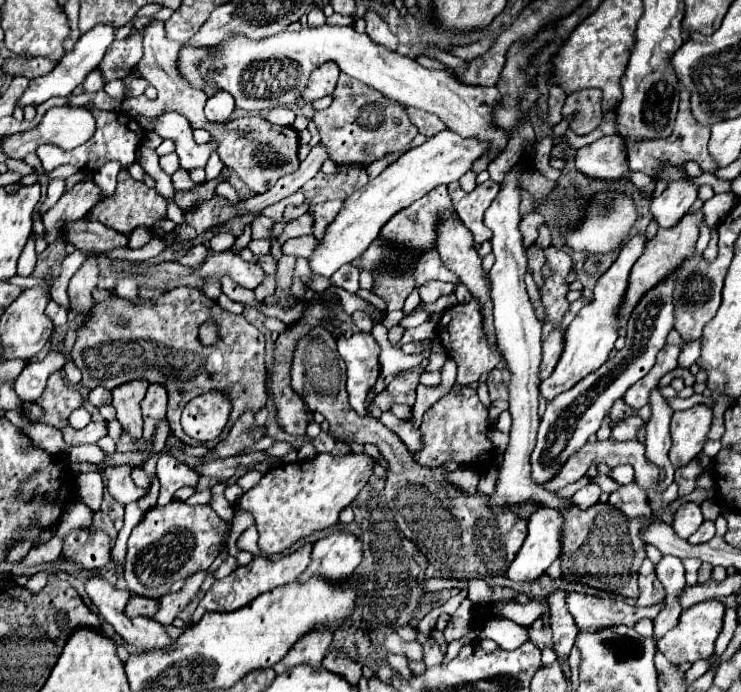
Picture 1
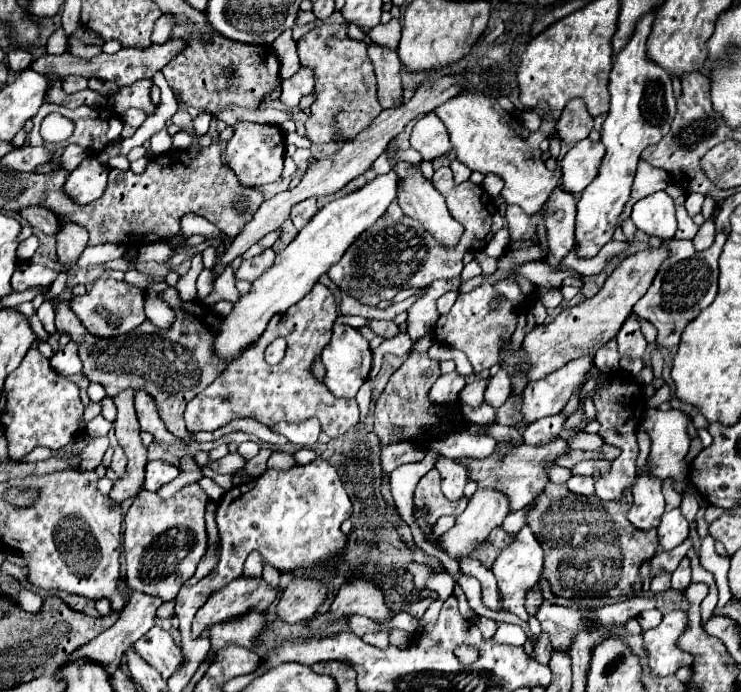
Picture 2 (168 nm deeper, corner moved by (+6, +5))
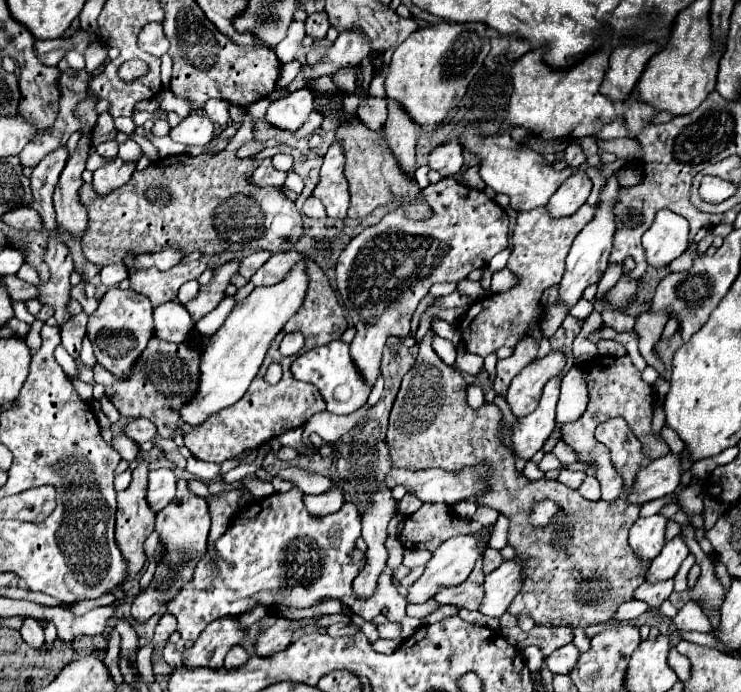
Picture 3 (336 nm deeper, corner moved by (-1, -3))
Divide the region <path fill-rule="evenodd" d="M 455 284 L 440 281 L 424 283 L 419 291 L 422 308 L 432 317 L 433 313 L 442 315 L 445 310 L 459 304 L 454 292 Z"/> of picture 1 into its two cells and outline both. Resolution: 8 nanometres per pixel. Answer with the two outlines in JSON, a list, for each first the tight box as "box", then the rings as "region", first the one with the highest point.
[{"box":[419,281,455,304],"region":[[[440,281],[424,283],[419,291],[422,304],[428,304],[438,300],[442,296],[448,296],[455,292],[455,284]]]},{"box":[421,293,459,317],"region":[[[454,293],[448,296],[442,296],[435,300],[434,302],[423,304],[421,307],[429,313],[430,317],[432,317],[433,313],[437,313],[438,316],[442,315],[445,310],[450,309],[455,304],[459,304]]]}]

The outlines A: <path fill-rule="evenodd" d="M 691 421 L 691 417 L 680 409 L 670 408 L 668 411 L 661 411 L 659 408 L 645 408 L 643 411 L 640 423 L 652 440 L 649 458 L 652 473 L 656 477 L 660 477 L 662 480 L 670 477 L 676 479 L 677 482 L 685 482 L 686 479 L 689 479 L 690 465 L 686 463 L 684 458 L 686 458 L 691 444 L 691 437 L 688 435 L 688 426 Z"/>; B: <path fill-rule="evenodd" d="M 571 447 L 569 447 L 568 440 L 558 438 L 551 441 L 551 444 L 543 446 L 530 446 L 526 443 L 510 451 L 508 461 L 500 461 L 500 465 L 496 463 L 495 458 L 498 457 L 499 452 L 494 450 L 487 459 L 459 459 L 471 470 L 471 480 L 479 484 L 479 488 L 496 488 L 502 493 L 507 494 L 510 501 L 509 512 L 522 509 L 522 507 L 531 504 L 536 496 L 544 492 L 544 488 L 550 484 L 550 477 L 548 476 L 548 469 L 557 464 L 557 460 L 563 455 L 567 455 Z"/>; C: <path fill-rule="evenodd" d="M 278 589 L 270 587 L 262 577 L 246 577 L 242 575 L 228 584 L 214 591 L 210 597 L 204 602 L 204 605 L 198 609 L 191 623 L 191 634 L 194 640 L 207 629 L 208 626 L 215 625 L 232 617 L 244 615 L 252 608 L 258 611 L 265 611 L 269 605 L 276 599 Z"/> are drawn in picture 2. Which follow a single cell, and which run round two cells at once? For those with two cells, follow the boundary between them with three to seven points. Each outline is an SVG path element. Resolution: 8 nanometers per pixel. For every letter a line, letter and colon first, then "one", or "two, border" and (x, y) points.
A: one
B: one
C: one

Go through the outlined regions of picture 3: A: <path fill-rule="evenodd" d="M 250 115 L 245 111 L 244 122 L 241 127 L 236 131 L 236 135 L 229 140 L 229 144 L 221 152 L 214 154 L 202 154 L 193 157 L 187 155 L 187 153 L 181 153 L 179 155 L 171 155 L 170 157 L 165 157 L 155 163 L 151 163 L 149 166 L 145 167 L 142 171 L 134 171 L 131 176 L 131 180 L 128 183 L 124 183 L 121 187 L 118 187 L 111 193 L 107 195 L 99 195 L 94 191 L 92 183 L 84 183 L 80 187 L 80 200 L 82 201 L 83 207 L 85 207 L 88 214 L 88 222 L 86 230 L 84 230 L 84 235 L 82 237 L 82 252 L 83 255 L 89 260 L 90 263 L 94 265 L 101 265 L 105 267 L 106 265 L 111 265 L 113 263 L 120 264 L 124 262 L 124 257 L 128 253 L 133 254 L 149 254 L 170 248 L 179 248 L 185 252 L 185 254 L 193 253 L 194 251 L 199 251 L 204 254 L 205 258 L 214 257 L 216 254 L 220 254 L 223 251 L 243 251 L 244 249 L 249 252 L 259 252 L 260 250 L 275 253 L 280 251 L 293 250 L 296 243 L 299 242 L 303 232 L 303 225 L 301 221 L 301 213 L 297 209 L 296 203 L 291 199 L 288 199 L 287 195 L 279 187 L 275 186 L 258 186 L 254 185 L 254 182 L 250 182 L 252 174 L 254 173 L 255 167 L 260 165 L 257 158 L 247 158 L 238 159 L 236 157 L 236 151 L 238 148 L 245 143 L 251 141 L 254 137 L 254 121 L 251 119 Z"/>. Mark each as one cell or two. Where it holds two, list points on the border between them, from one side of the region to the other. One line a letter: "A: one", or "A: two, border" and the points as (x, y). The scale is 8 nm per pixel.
A: one

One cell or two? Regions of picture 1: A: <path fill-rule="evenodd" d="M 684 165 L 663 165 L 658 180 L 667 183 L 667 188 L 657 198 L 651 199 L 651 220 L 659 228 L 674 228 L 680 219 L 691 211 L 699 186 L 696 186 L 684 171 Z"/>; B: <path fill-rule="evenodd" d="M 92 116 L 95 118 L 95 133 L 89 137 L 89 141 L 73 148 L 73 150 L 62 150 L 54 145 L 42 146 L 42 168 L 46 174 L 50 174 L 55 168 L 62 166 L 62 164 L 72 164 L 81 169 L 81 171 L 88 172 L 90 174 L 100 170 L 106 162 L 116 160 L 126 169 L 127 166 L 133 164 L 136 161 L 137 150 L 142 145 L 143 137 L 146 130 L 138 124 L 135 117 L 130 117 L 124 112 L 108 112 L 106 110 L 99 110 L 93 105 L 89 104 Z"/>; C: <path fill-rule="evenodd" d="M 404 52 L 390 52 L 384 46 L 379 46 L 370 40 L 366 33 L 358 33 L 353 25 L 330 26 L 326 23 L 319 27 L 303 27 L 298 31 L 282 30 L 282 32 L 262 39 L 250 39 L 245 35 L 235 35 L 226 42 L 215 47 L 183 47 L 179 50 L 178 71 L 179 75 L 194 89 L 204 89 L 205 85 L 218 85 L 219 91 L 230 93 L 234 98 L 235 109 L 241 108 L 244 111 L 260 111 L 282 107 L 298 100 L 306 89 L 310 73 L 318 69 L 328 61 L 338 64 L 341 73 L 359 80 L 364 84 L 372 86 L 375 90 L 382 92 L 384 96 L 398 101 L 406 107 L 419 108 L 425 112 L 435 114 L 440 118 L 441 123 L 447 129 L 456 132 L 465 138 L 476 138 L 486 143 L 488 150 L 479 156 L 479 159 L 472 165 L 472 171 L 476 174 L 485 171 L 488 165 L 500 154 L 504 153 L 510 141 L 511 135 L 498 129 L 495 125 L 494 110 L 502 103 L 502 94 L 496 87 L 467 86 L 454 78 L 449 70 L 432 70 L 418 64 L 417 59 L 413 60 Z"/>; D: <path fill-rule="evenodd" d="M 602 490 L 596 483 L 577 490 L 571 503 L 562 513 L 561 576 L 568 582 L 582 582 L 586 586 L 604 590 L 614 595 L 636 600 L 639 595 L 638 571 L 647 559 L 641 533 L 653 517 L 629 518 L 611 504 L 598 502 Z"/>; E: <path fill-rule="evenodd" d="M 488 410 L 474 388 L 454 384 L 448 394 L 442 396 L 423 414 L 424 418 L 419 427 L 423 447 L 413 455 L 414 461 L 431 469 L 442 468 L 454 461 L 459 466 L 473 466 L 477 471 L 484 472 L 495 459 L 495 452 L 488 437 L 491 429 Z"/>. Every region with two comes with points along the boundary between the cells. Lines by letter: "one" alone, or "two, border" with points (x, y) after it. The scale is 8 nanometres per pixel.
A: one
B: one
C: one
D: two, border (597, 502), (585, 509), (571, 503)
E: one

